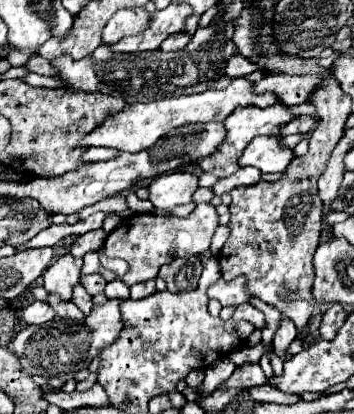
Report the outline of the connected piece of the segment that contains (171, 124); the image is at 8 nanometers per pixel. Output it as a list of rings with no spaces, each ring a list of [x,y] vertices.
[[[231,79],[231,85],[223,91],[205,91],[197,95],[187,97],[175,97],[175,99],[159,99],[151,103],[135,103],[125,105],[123,111],[109,115],[97,129],[93,129],[89,135],[85,135],[77,147],[111,147],[127,153],[137,153],[143,149],[149,149],[157,139],[161,139],[165,133],[189,125],[189,123],[207,123],[207,121],[223,121],[233,113],[233,109],[257,105],[257,107],[269,107],[269,103],[277,103],[275,95],[257,95],[251,91],[251,81],[247,79]]]

